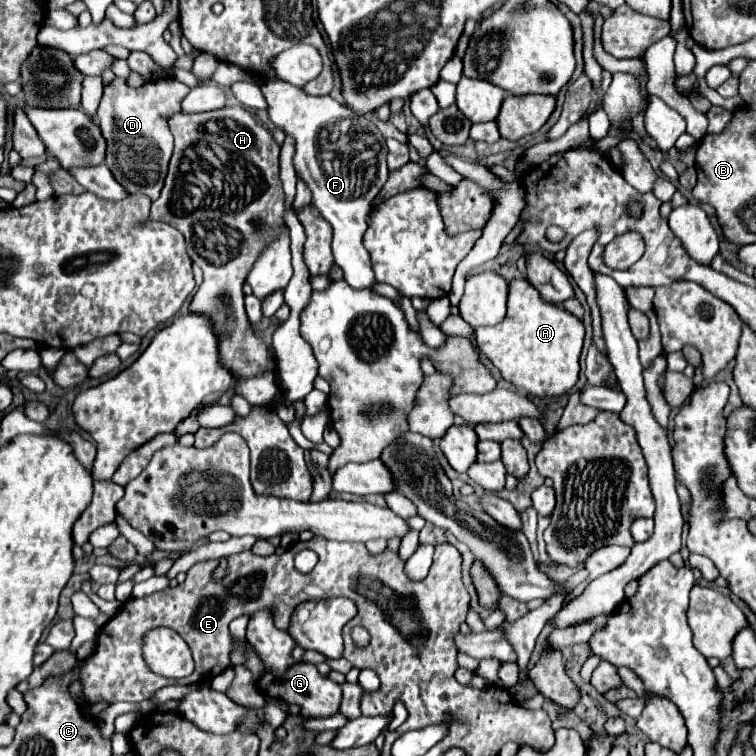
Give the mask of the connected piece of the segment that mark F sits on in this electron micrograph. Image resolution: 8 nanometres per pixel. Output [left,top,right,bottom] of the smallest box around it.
[209,63,387,289]

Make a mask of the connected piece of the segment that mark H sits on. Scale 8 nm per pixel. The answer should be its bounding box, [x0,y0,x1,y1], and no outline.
[151,107,285,381]

